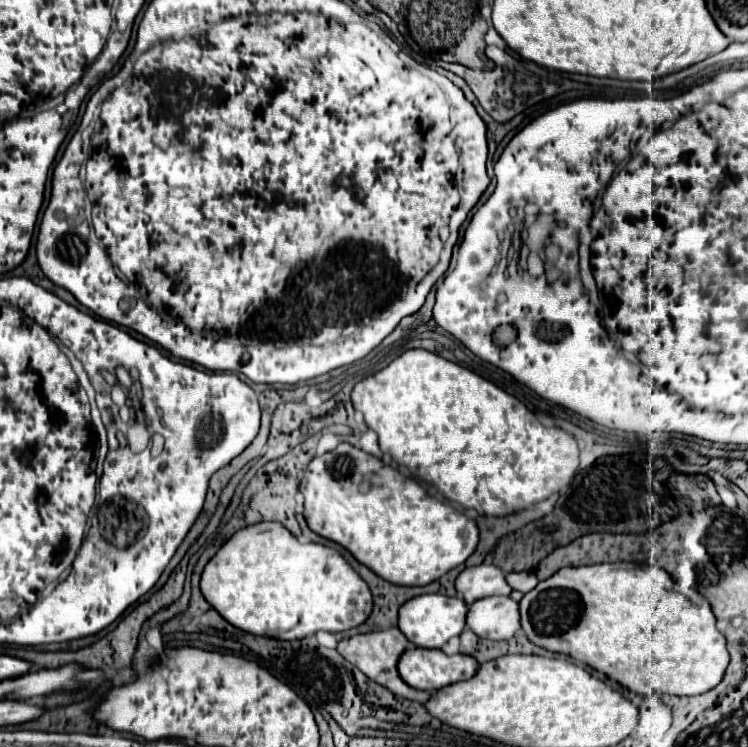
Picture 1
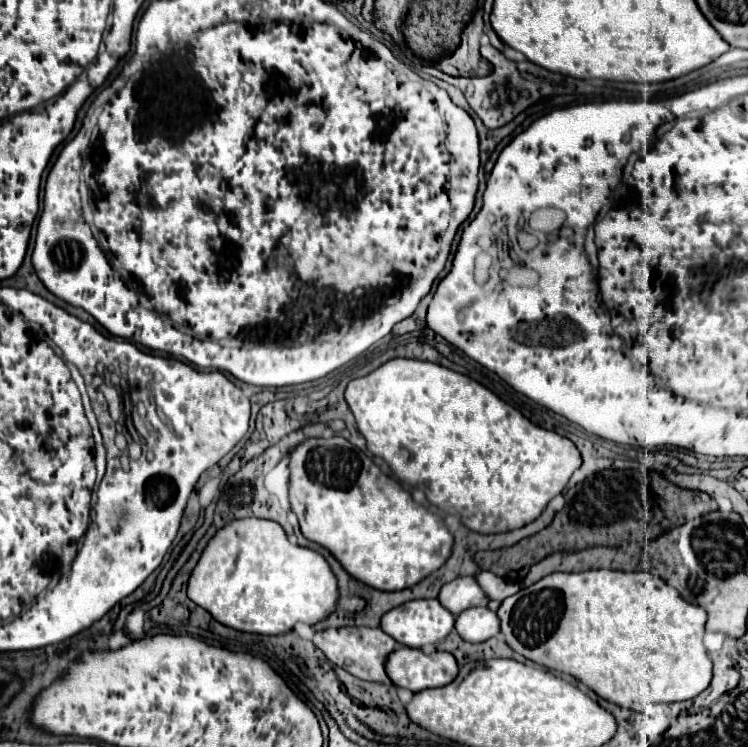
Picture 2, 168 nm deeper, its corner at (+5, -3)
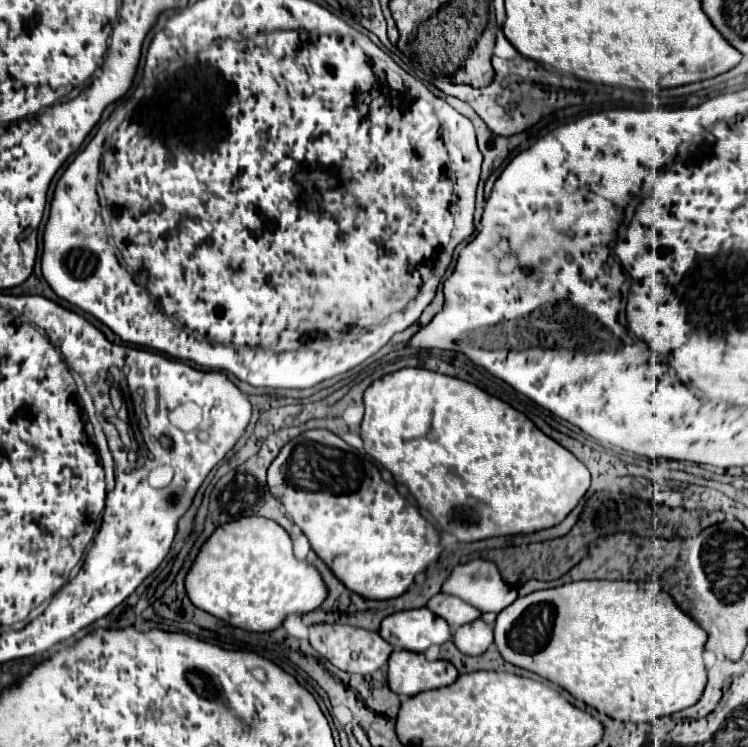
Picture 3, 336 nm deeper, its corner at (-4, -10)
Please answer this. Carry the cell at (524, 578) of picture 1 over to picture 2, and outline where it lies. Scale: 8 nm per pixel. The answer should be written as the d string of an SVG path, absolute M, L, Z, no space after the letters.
M480 572L476 578L492 600L504 600L504 598L508 598L520 590L520 586L516 582L502 580L500 576L496 576L492 572Z

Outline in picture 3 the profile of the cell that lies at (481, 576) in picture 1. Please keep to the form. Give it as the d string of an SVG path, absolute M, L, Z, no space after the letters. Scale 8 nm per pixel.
M437 593L429 603L427 607L439 615L441 619L445 619L451 627L451 631L459 629L461 625L465 623L471 623L475 619L479 619L479 609L471 607L469 603L463 603L459 597L453 597L453 595L447 595L447 593Z

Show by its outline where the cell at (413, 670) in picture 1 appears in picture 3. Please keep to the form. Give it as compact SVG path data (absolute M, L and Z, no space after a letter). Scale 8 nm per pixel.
M393 651L387 669L387 685L393 693L413 697L421 691L451 685L459 673L447 661L427 661L423 653Z

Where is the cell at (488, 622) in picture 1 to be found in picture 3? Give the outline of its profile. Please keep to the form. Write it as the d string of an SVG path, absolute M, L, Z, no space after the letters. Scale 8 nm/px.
M481 619L471 621L453 631L453 643L463 651L463 655L481 655L493 643L493 629Z

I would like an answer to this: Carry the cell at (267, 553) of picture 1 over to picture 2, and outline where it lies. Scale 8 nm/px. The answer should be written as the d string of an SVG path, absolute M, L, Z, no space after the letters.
M242 518L226 524L208 542L188 580L188 598L224 626L240 632L278 636L294 630L298 622L314 626L326 620L338 606L338 580L334 580L334 572L330 572L330 564L326 564L322 554L290 544L286 532L276 522Z

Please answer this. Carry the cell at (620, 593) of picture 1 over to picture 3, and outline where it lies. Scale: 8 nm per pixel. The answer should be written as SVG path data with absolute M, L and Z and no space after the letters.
M575 581L535 591L517 597L497 615L493 635L497 651L511 665L537 673L599 713L625 723L645 723L687 709L699 701L707 683L701 657L707 633L657 583Z

